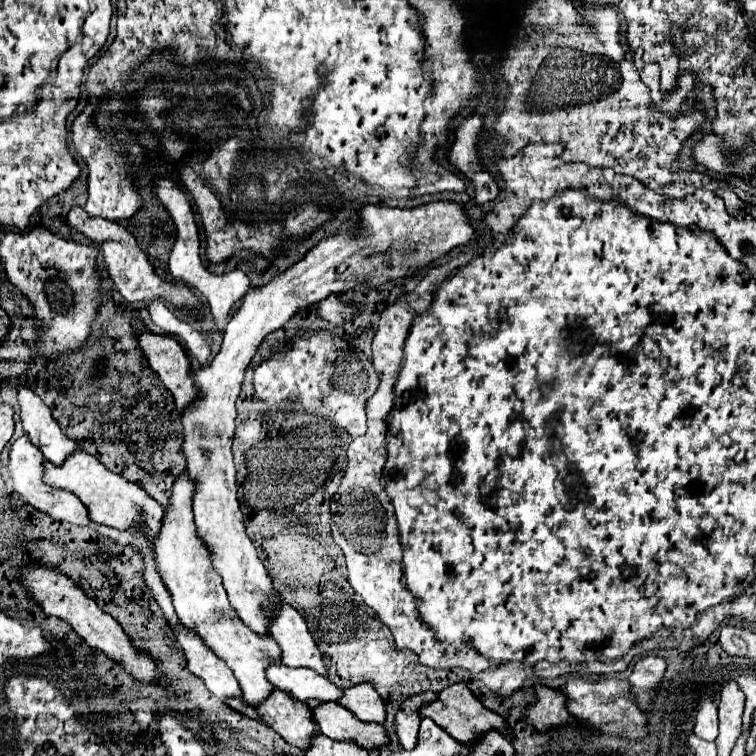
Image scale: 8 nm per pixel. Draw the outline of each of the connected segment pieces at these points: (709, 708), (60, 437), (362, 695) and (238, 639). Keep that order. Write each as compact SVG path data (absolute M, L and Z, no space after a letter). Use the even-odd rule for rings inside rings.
M703 697L699 703L697 711L697 723L695 723L695 735L699 739L705 739L709 743L715 743L719 735L719 721L717 721L717 705L709 699Z
M19 385L17 401L21 405L23 429L47 461L61 465L61 461L67 459L73 453L73 449L79 449L79 445L73 439L63 435L57 421L51 417L49 407L35 393L31 393L31 389Z
M369 683L347 689L339 703L365 723L385 723L385 701Z
M183 471L173 485L173 493L169 497L169 505L165 509L165 517L161 521L161 531L155 535L155 553L159 573L171 593L175 611L181 623L201 635L201 639L219 655L229 669L235 673L237 681L243 689L243 701L251 707L261 705L271 693L273 685L269 683L265 669L273 663L281 663L281 649L273 637L261 639L261 635L253 635L245 623L241 623L239 615L227 601L225 589L221 585L221 577L211 563L211 553L205 547L203 539L197 535L197 527L193 521L193 493L195 483L187 471Z

